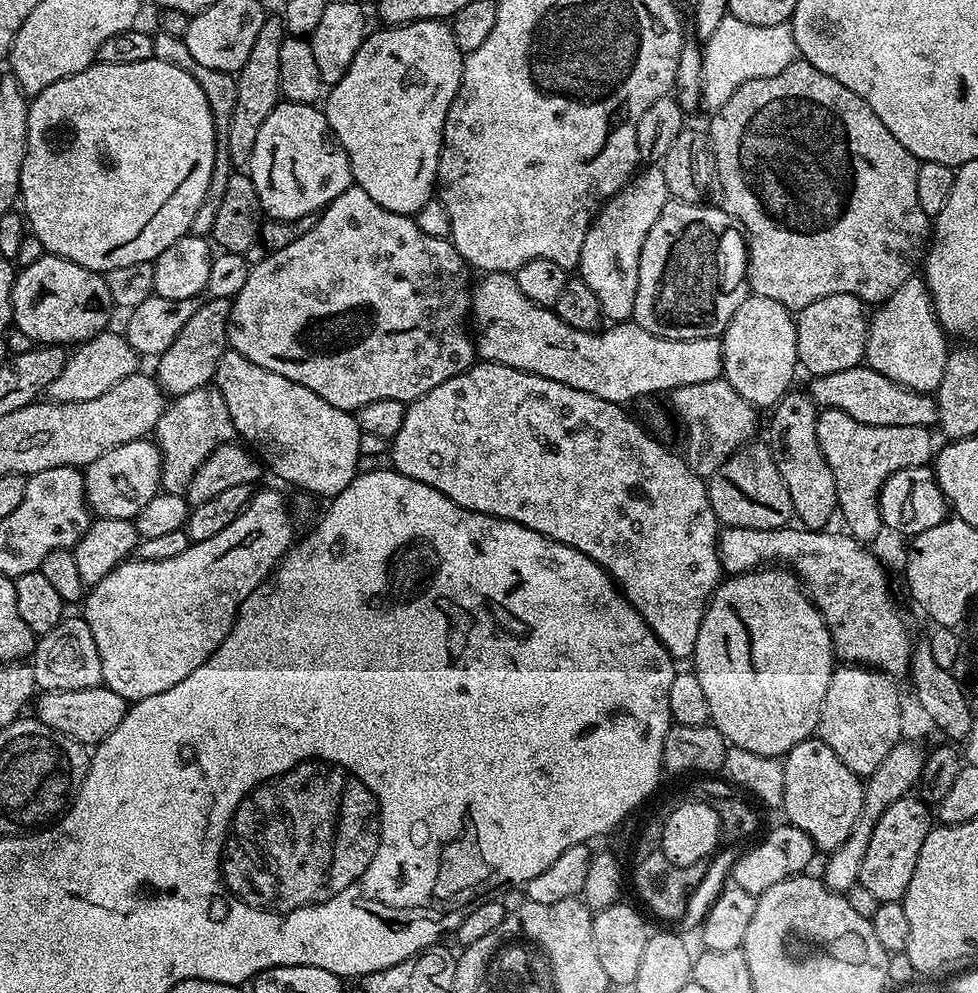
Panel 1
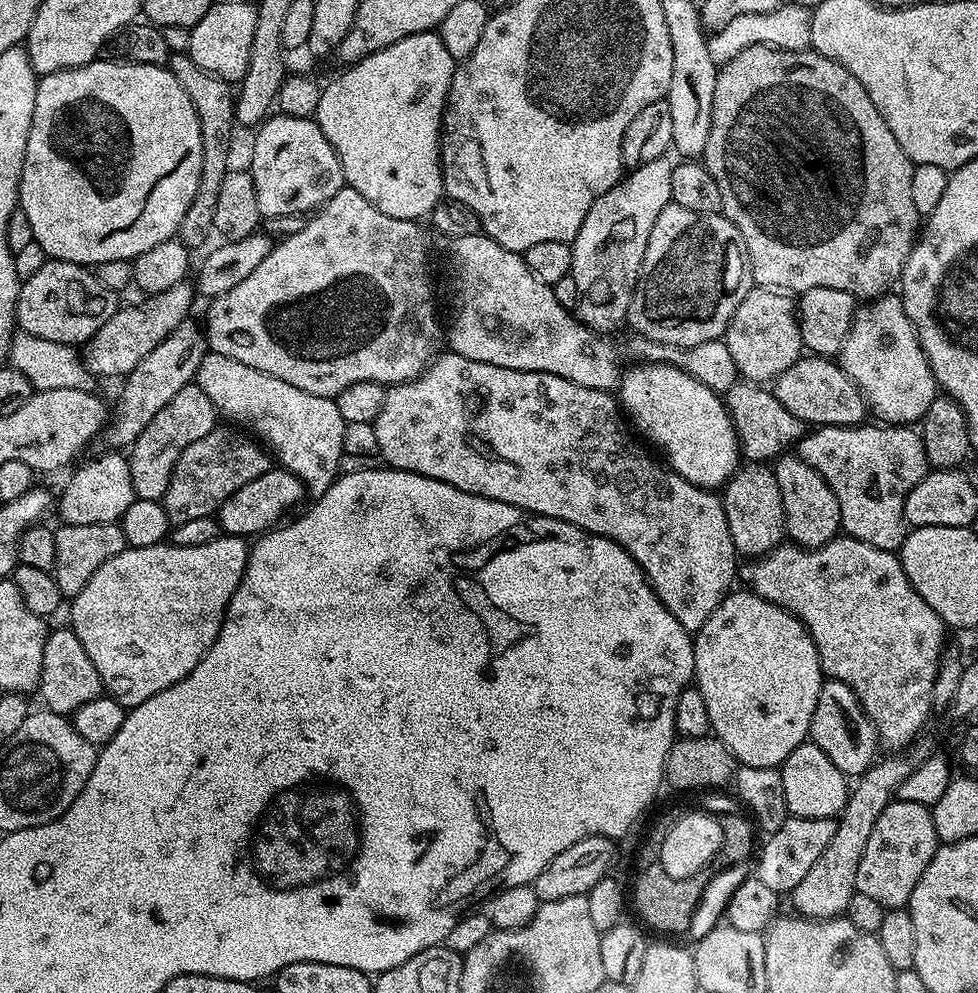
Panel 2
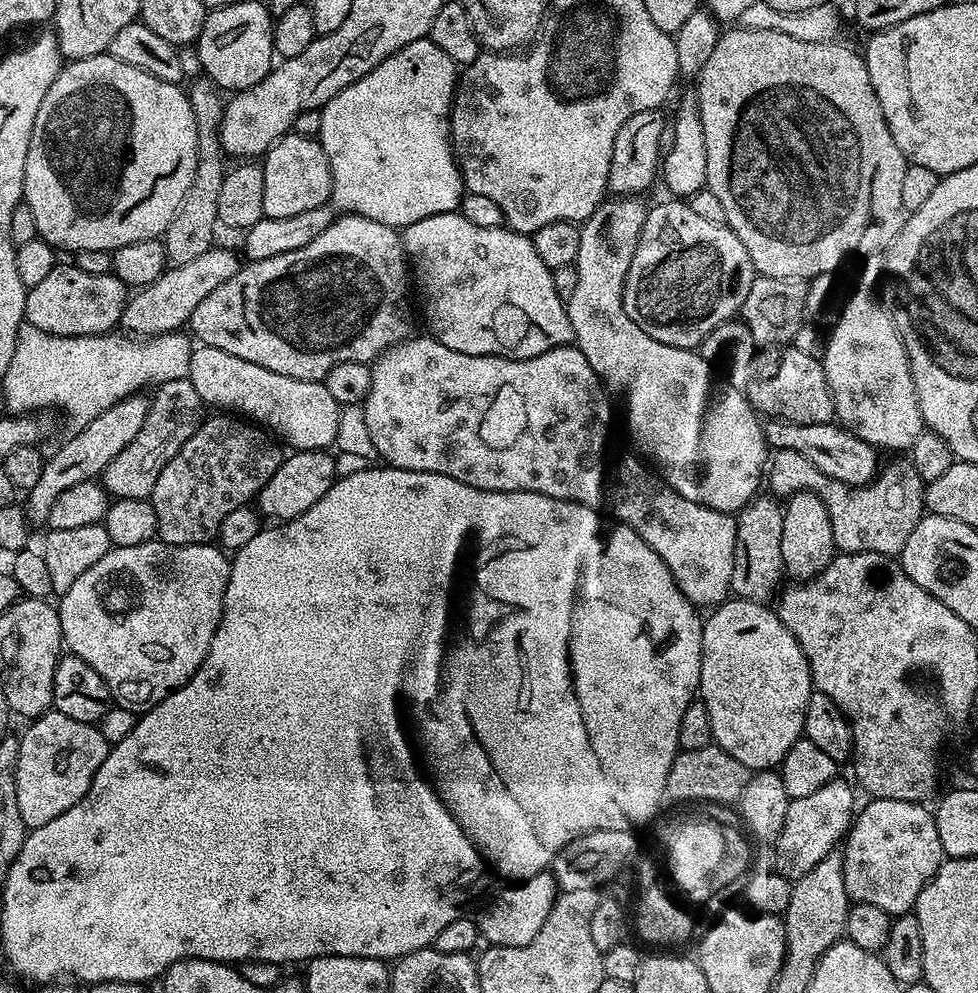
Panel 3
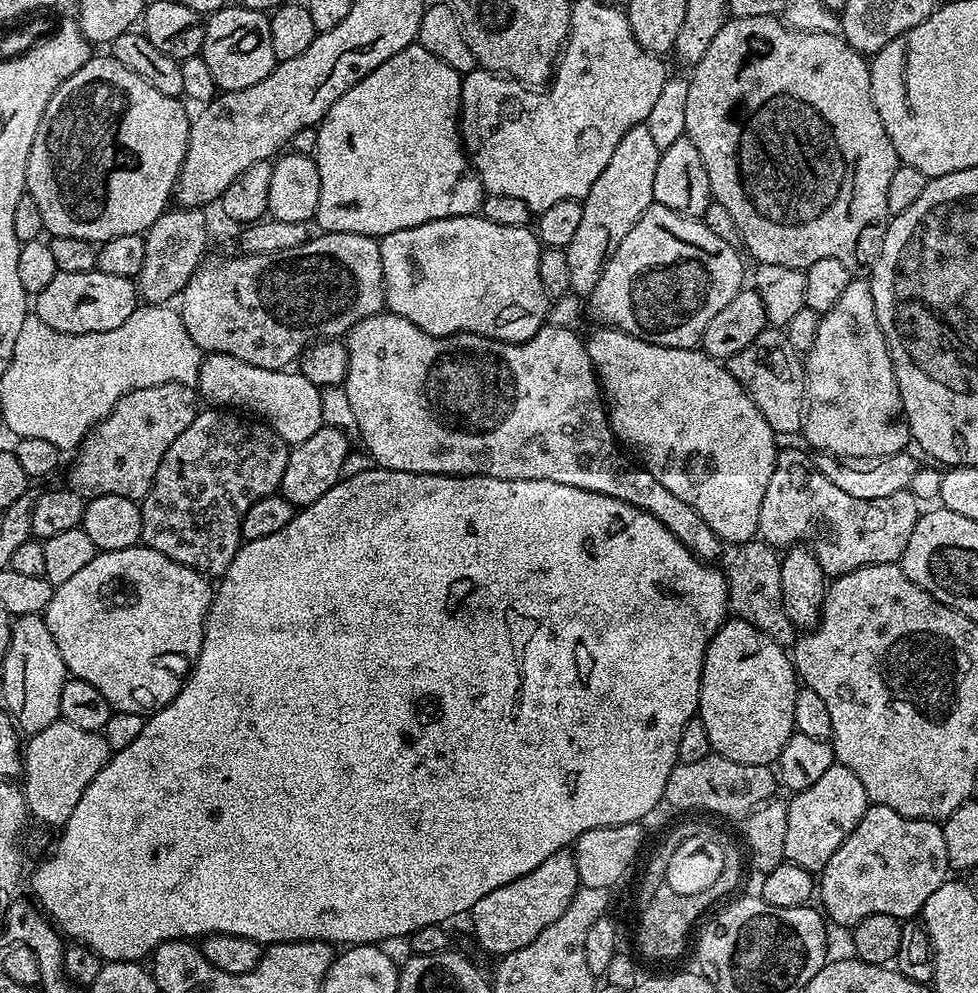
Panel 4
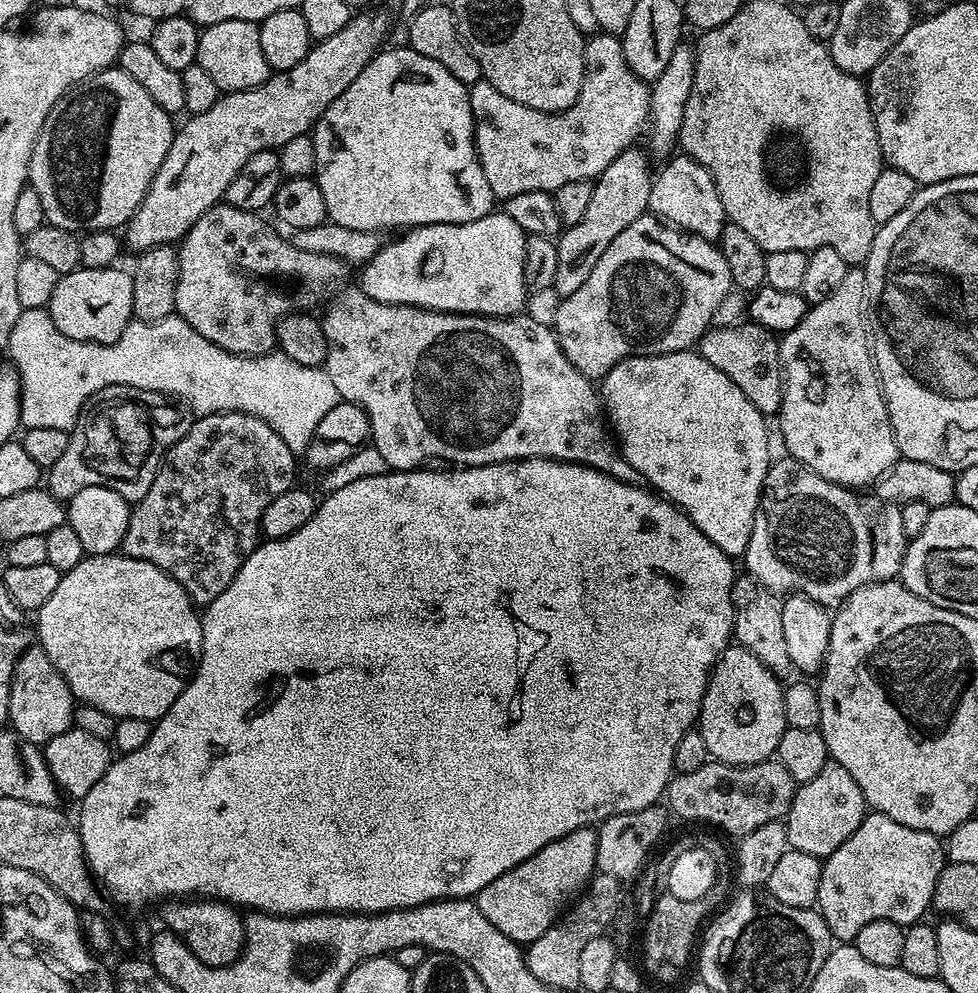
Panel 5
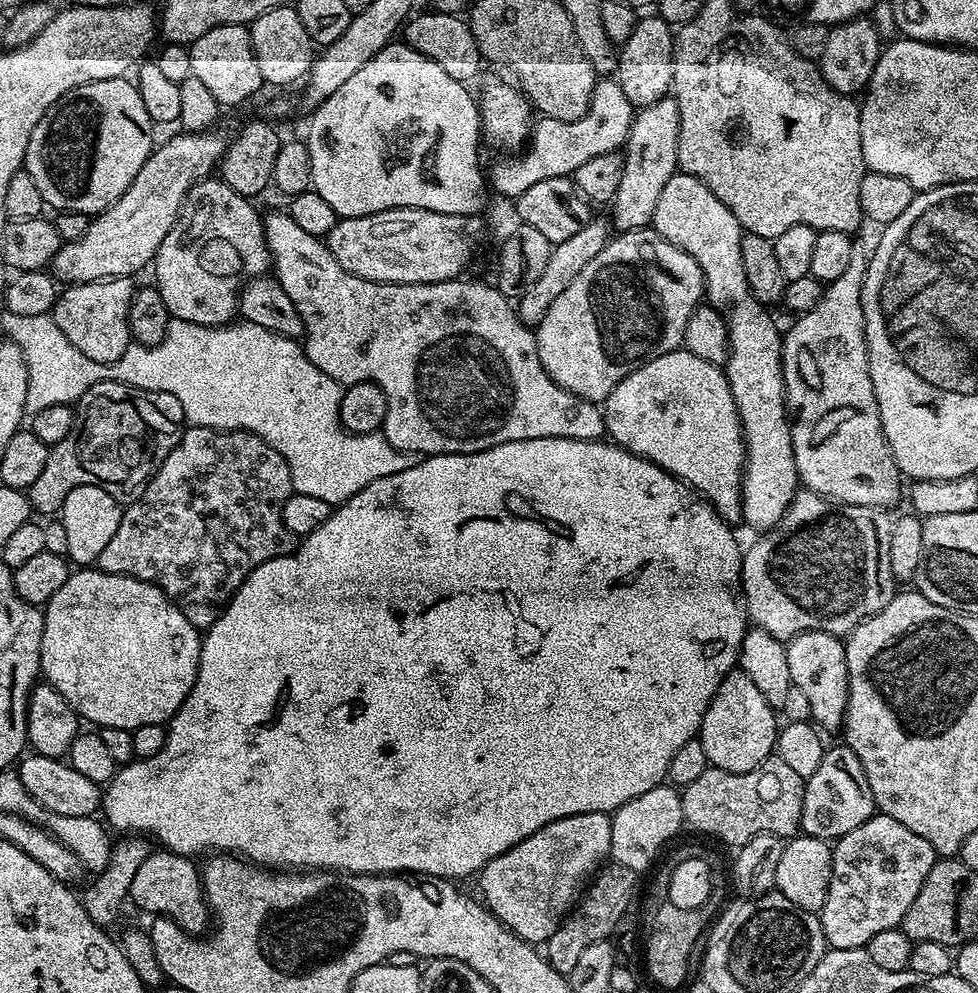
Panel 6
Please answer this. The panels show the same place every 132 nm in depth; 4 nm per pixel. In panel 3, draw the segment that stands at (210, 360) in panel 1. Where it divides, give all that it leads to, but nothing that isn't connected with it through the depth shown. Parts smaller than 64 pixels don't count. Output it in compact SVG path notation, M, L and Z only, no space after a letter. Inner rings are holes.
M133 394L122 398L110 410L98 414L84 428L75 429L72 437L57 450L53 456L49 455L42 466L42 478L38 478L37 484L26 493L26 511L28 513L29 525L47 525L50 506L54 506L54 498L62 494L65 490L70 490L78 486L78 482L83 480L96 480L103 477L106 466L122 454L130 442L134 442L134 434L142 430L142 422L148 413L149 397L144 394Z

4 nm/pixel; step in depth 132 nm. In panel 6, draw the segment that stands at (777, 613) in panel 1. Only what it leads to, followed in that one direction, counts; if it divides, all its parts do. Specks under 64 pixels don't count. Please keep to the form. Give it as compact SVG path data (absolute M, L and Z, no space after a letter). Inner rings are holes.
M733 670L721 682L700 723L698 739L713 768L727 772L749 772L773 755L778 735L777 713L762 698L758 686L746 673Z

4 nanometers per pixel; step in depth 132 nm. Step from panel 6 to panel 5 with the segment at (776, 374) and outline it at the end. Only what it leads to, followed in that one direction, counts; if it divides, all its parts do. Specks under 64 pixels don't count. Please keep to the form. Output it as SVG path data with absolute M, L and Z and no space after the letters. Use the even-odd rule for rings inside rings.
M683 154L673 155L665 164L668 165L661 172L659 169L653 175L648 212L657 218L663 218L682 232L693 232L703 240L719 241L726 217L712 175L697 160L691 160Z

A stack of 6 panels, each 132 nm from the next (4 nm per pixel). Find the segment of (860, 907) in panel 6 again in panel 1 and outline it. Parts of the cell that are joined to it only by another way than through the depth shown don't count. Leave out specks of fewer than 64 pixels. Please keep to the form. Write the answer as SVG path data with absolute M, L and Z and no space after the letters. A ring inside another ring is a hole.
M909 794L894 802L878 818L874 826L874 834L870 834L870 842L866 846L866 858L862 858L859 884L866 886L874 898L885 904L891 900L903 901L906 890L910 886L910 878L914 878L914 866L918 866L918 854L922 850L922 842L926 842L926 834L934 826L934 816L924 800Z

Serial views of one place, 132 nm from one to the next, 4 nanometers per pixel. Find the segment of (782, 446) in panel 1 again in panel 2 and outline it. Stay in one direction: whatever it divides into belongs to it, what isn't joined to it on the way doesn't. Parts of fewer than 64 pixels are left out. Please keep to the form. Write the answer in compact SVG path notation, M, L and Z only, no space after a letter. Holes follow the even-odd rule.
M785 454L775 461L774 471L778 478L778 490L782 490L782 510L784 511L784 530L787 539L793 544L799 544L802 548L821 548L826 542L830 542L841 531L840 511L838 510L838 498L834 498L834 490L802 458L795 454Z

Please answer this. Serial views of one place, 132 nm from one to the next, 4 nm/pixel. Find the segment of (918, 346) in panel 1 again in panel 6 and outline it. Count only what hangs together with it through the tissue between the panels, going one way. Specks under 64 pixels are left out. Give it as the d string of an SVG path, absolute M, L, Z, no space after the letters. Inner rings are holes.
M861 219L859 228L854 233L852 249L850 250L850 266L846 266L845 272L839 278L834 278L834 282L823 289L823 296L820 301L813 306L810 311L797 315L789 332L783 333L784 341L784 397L788 399L789 409L794 413L790 423L792 425L792 445L794 446L794 458L796 459L796 469L800 475L800 484L807 491L817 492L820 496L827 496L829 500L836 501L837 504L853 504L854 506L870 506L871 508L883 508L892 510L899 500L902 500L902 488L900 492L900 480L902 473L900 467L896 465L896 460L892 456L892 447L888 445L888 440L882 430L882 418L878 410L878 402L874 394L874 382L870 378L870 366L868 365L868 347L864 337L864 311L862 310L862 286L868 273L868 263L872 261L872 250L882 242L884 225L869 220Z

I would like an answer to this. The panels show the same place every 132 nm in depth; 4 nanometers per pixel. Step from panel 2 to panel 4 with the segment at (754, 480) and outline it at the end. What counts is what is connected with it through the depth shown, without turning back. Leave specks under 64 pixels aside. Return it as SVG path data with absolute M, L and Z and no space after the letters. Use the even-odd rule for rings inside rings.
M757 538L747 540L745 544L735 545L731 552L732 557L728 560L728 568L726 567L728 602L731 611L739 619L750 622L750 626L765 632L771 640L781 644L785 650L791 649L798 639L798 629L790 622L782 606L781 557L777 549Z

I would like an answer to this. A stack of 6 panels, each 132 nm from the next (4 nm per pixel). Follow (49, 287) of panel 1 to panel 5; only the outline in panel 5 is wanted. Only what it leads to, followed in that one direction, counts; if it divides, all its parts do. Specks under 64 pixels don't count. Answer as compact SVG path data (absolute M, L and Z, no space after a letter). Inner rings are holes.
M83 266L72 272L65 272L60 277L58 286L54 286L54 294L48 303L48 313L66 334L66 338L74 338L91 344L113 344L122 338L122 330L131 324L132 303L134 302L134 282L131 271L123 272L120 266L110 268L85 268Z

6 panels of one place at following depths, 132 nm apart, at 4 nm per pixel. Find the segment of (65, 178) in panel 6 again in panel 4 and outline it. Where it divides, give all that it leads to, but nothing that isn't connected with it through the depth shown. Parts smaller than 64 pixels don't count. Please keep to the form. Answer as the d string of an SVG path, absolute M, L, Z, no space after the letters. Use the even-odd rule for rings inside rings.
M111 54L93 55L74 74L70 74L70 78L66 78L66 82L62 82L58 90L54 90L54 98L50 98L42 114L42 122L38 122L38 134L34 134L34 146L30 150L30 158L26 166L26 192L34 198L38 211L42 213L45 233L49 237L65 236L66 238L86 238L93 242L103 242L122 234L143 234L150 226L154 226L154 222L158 222L158 218L173 199L178 174L186 158L190 112L188 116L187 110L180 103L177 97L154 90L154 86L149 86L142 78L138 78L134 70L126 70L126 66L122 66L122 62L118 62Z

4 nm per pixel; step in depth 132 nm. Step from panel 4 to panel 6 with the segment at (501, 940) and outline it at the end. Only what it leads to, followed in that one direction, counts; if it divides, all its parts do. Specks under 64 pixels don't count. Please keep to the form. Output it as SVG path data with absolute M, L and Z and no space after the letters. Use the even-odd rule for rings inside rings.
M606 812L574 814L542 826L480 869L483 903L520 939L533 946L543 945L572 911L597 869L609 859L611 833L612 818Z

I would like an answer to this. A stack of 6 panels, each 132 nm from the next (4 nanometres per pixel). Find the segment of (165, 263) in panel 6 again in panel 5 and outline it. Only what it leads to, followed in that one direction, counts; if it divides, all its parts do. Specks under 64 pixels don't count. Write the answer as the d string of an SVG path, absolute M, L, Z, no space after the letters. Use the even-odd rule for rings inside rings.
M221 202L214 205L210 210L206 210L206 214L202 214L202 218L198 218L198 222L194 222L194 226L184 235L184 239L179 241L178 244L180 257L178 258L177 286L174 290L174 302L176 303L175 315L181 316L187 324L194 326L194 330L198 330L198 334L202 334L202 338L214 342L214 346L222 346L222 350L233 352L236 356L265 356L267 352L273 351L273 349L277 347L276 323L278 323L283 316L288 316L291 312L316 310L312 309L316 307L319 309L325 301L332 295L339 293L341 289L349 283L347 280L350 268L343 260L339 260L333 256L327 256L326 254L310 254L306 250L298 250L293 246L291 239L284 237L283 240L283 238L263 220L264 218L263 215L247 212L246 210L238 210L234 206Z

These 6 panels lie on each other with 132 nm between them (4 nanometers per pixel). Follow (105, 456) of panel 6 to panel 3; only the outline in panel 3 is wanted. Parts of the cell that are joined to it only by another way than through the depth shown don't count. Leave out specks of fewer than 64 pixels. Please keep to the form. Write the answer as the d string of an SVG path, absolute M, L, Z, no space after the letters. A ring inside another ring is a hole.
M187 378L168 380L153 392L156 393L151 393L142 430L138 430L138 434L134 434L134 442L130 442L130 446L126 446L122 454L118 454L118 458L114 458L110 466L106 466L102 483L109 497L117 500L149 499L154 490L154 482L158 482L158 474L162 474L162 466L166 466L166 462L170 462L170 458L174 458L174 454L182 450L190 434L198 430L205 415L206 405L198 398L198 390L194 390L194 386Z

